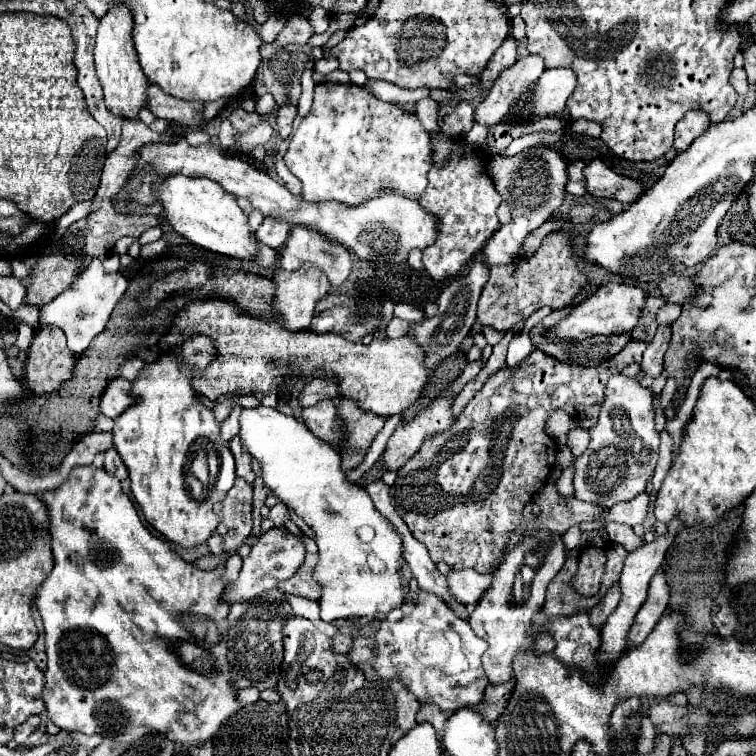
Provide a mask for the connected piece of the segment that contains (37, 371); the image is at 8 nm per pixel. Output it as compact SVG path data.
M45 326L34 334L26 358L26 386L34 394L50 394L62 382L72 378L76 358L68 350L64 332L56 326Z

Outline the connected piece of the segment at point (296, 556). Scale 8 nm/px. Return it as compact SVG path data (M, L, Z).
M268 530L256 546L252 546L252 552L248 558L244 558L244 564L240 568L238 580L230 582L224 590L224 604L232 606L238 602L248 602L268 590L276 590L278 582L292 578L292 574L300 568L300 564L304 562L304 544L300 542L300 538L296 538L294 534L288 534L286 530Z

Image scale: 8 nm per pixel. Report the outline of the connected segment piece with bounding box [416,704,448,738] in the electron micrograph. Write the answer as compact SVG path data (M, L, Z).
M420 706L420 712L418 712L418 722L430 722L436 730L436 736L440 738L440 734L444 734L444 722L448 720L448 714L438 710L438 706Z

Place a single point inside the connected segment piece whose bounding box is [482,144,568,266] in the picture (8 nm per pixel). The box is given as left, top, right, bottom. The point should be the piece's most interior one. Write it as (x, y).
(533, 183)

